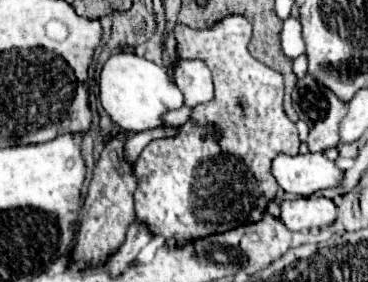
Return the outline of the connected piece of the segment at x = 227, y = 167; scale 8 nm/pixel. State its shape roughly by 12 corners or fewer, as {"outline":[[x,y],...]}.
{"outline":[[193,108],[137,162],[135,212],[177,246],[261,220],[287,114]]}

